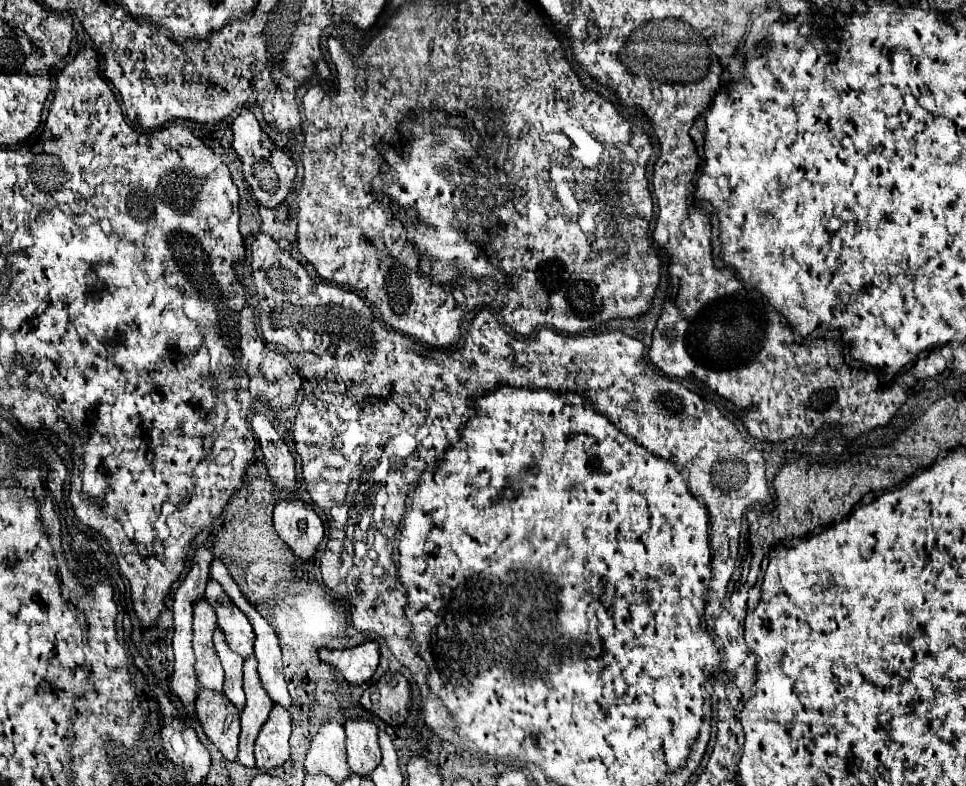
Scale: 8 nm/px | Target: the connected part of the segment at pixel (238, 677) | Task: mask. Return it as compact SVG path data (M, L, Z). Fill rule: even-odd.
M217 628L215 636L213 636L213 644L215 650L221 658L223 670L225 670L225 688L223 694L233 702L233 706L237 708L237 712L243 712L245 706L245 692L243 692L243 660L241 656L237 656L227 644L225 644L225 634Z

